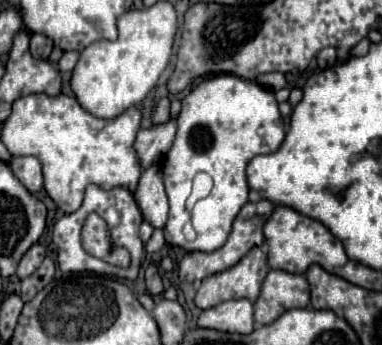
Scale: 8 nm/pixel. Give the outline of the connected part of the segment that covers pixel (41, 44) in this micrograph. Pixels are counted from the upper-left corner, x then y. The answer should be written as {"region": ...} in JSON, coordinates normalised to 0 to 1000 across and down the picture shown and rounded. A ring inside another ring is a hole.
{"region":[[[86,99],[86,104],[81,104],[76,145],[81,145],[86,168],[97,168],[97,174],[123,174],[128,157],[134,157],[134,139],[139,139],[139,128],[134,128],[134,116],[123,116],[118,104],[107,104],[107,99]]]}

